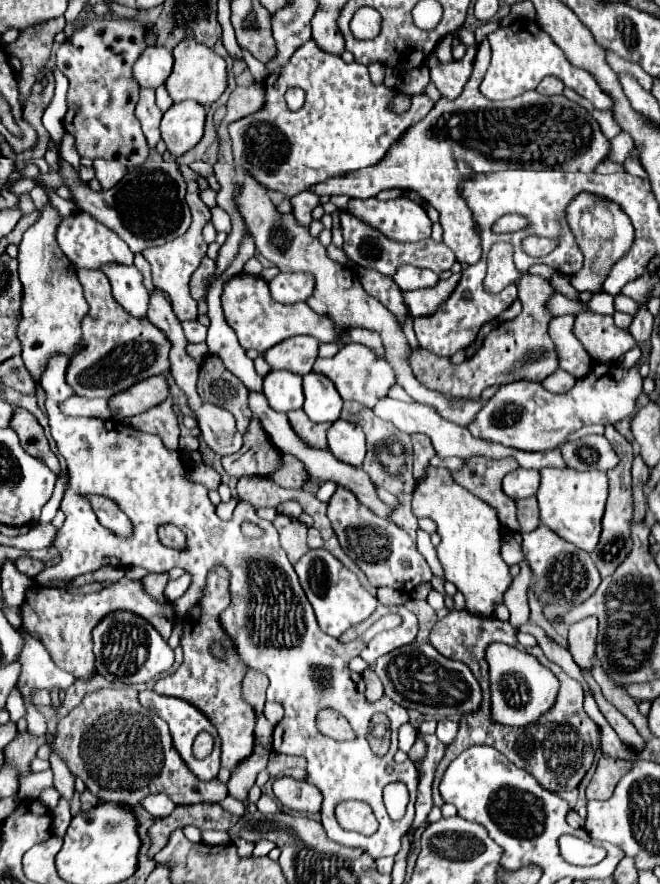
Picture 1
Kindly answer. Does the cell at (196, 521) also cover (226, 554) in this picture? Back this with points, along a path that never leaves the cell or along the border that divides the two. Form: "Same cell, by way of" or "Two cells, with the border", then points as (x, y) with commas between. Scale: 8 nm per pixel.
Same cell, by way of (231, 551)

